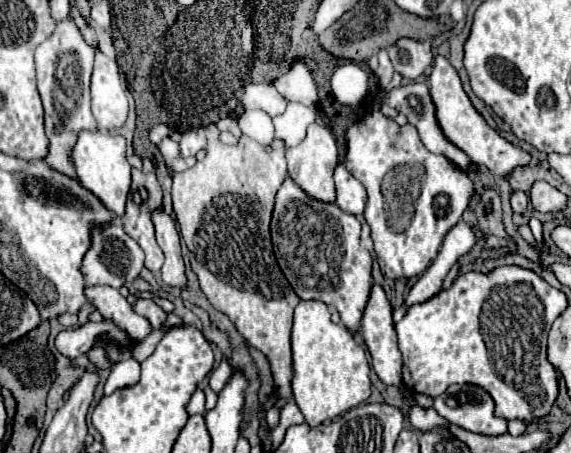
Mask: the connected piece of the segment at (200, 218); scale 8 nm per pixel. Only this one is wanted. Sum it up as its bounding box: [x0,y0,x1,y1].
[172,125,301,427]

